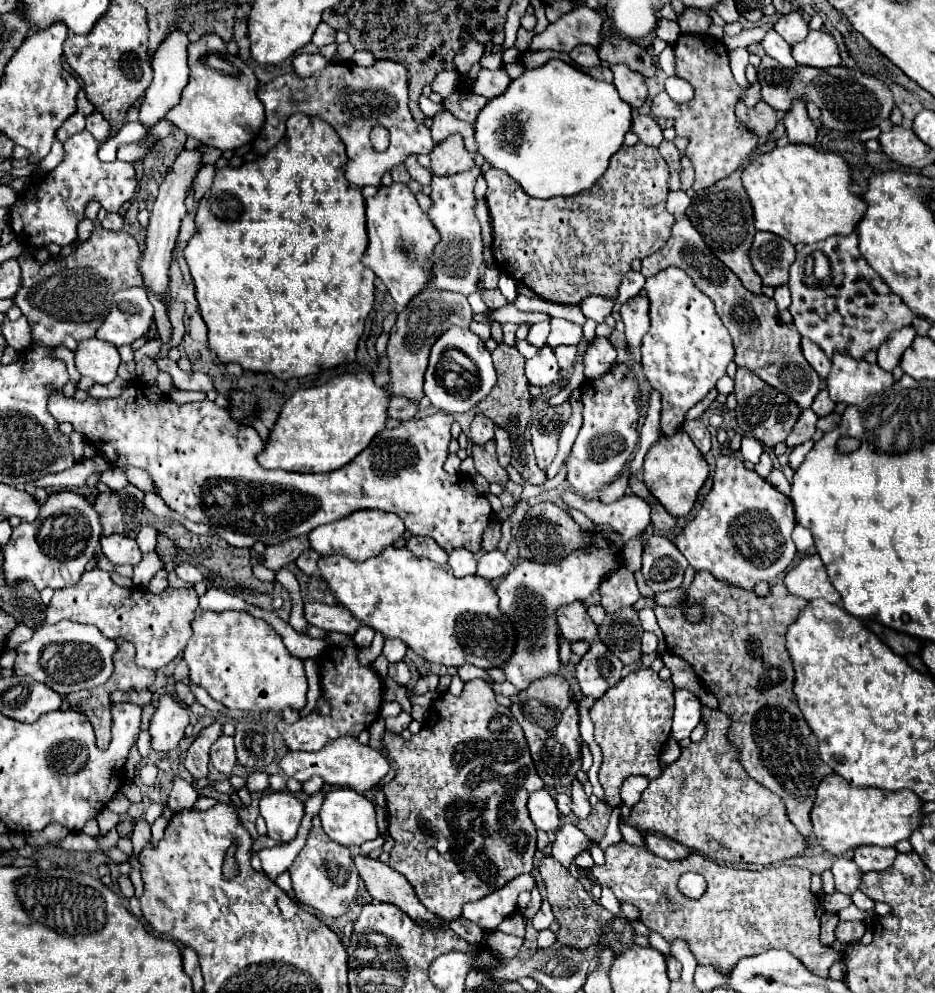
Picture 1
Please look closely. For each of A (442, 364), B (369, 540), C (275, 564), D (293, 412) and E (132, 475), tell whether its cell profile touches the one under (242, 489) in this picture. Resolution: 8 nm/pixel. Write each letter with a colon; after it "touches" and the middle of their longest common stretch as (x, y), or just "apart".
A: touches (446, 412)
B: touches (362, 509)
C: touches (286, 540)
D: touches (313, 472)
E: touches (144, 472)

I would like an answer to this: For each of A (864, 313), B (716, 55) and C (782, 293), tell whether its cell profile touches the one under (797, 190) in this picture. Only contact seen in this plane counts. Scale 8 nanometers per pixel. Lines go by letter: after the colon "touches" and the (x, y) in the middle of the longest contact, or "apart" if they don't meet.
A: touches (829, 236)
B: touches (748, 159)
C: apart

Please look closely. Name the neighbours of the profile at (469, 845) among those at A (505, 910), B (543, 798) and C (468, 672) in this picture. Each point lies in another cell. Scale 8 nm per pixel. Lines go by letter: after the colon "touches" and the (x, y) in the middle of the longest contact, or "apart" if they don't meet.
A: touches (491, 892)
B: touches (528, 809)
C: touches (478, 678)

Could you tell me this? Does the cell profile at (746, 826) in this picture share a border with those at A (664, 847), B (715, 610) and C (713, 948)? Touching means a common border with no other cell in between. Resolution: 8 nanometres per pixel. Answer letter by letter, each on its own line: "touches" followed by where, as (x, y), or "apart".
A: touches (672, 839)
B: touches (755, 779)
C: touches (715, 860)

